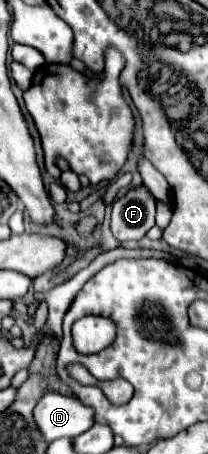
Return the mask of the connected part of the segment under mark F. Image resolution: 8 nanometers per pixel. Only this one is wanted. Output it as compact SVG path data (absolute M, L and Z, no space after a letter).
M130 188L112 202L110 230L118 242L138 242L154 226L154 214L154 196L146 188Z

